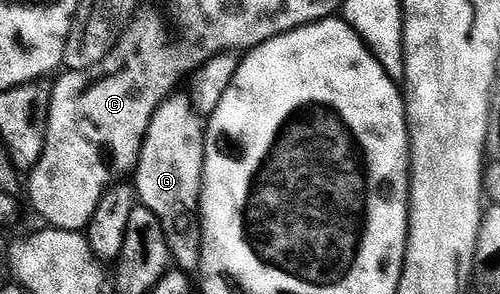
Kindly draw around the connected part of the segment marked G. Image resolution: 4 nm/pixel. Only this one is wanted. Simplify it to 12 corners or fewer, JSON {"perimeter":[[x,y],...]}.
{"perimeter":[[177,90],[150,133],[169,156],[137,161],[135,196],[159,220],[172,263],[201,271],[207,124]]}

